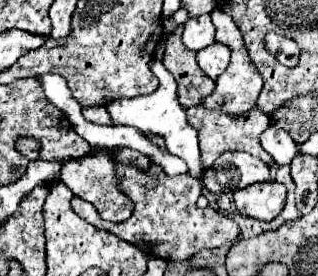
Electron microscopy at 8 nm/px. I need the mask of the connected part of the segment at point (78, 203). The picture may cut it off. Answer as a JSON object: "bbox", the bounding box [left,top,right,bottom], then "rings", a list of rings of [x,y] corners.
{"bbox":[71,160,241,260],"rings":[[[153,160],[147,170],[141,170],[133,164],[115,162],[115,174],[119,178],[119,190],[123,190],[135,204],[133,216],[121,224],[113,224],[101,220],[97,210],[91,206],[91,202],[85,202],[83,198],[77,196],[71,198],[73,210],[93,226],[109,230],[121,240],[135,244],[143,252],[149,252],[149,256],[157,256],[163,260],[187,260],[203,248],[219,248],[227,242],[237,240],[241,230],[231,218],[223,216],[215,208],[199,210],[195,206],[195,200],[201,196],[203,190],[199,180],[191,176],[167,176],[163,168]]]}

